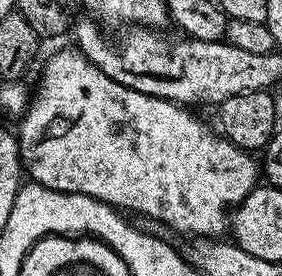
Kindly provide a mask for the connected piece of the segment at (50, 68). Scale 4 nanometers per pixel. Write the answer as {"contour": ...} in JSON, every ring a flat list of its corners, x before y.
{"contour":[[69,47,45,63,40,86,34,89,27,109,19,118,23,172,47,189,81,193,117,210,153,217,176,233,189,233,189,238,219,238,223,234,220,232,229,228,230,207,239,205,256,188,258,161,251,152,232,145,219,132,211,133,192,113,195,112,191,108,175,101,126,88,107,77,83,53]]}

